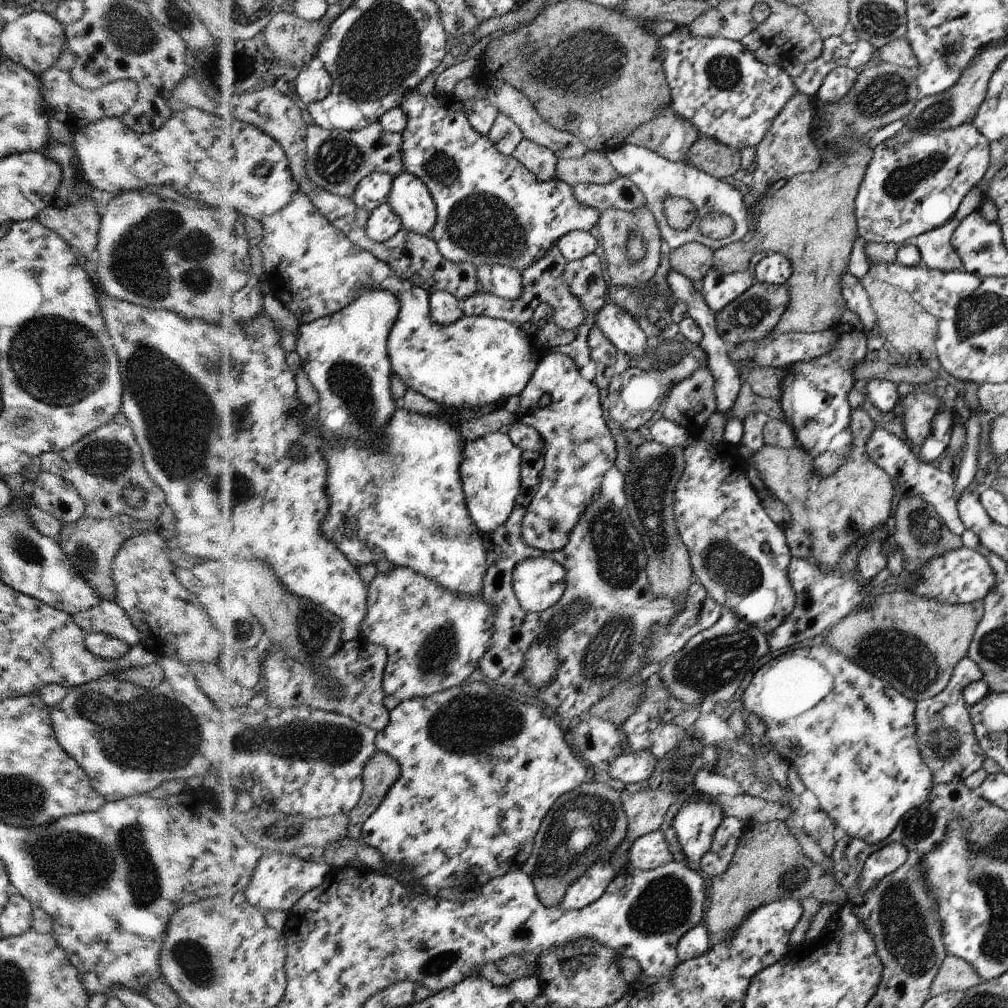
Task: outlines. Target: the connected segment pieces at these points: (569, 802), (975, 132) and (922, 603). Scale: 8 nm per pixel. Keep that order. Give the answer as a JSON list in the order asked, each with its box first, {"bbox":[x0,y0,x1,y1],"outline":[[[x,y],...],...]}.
[{"bbox":[520,780,627,907],"outline":[[[603,780],[585,782],[556,800],[537,832],[529,860],[520,869],[534,880],[541,903],[547,907],[557,907],[565,890],[588,865],[620,846],[626,830],[627,818],[621,807],[619,792]]]},{"bbox":[857,122,990,246],"outline":[[[973,122],[946,130],[917,131],[904,126],[892,138],[876,145],[873,152],[857,192],[857,231],[868,243],[894,243],[898,246],[912,242],[917,236],[954,218],[962,199],[982,180],[990,162],[989,140]]]},{"bbox":[822,587,984,701],"outline":[[[895,587],[874,596],[870,609],[858,608],[841,619],[830,629],[822,644],[831,646],[849,657],[851,661],[861,665],[863,669],[881,677],[910,700],[923,701],[932,699],[948,686],[958,662],[968,656],[970,643],[984,614],[983,600],[951,605],[917,595],[904,587]]]}]

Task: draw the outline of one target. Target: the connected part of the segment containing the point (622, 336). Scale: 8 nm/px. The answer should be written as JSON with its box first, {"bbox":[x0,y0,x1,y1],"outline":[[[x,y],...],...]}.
{"bbox":[594,301,648,361],"outline":[[[611,301],[596,312],[594,320],[595,325],[606,335],[606,338],[612,342],[618,351],[630,354],[633,361],[644,356],[644,350],[648,347],[646,334],[638,325],[635,316],[632,316],[625,308],[619,307]]]}

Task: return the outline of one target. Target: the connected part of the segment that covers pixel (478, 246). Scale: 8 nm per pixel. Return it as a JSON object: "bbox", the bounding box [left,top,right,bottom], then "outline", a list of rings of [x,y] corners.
{"bbox":[402,90,602,272],"outline":[[[416,90],[402,107],[411,116],[409,128],[403,133],[407,170],[426,182],[436,199],[439,219],[432,237],[446,258],[458,264],[472,263],[476,268],[499,264],[522,272],[573,229],[595,231],[602,215],[598,209],[579,201],[566,181],[558,178],[539,181],[519,160],[501,153],[487,135],[473,128],[464,102],[455,95],[436,92],[422,96]]]}

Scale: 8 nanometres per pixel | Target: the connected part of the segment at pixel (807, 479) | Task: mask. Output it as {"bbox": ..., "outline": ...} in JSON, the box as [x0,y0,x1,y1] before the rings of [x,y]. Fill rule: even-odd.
{"bbox":[749,407,896,571],"outline":[[[862,407],[854,409],[852,414],[853,451],[849,459],[827,477],[816,472],[812,457],[800,446],[785,449],[764,444],[749,456],[749,463],[754,464],[765,487],[769,488],[771,494],[781,500],[790,511],[790,524],[784,527],[784,531],[793,557],[816,560],[822,570],[834,571],[838,568],[837,564],[849,546],[853,545],[859,537],[874,530],[876,526],[882,526],[892,515],[892,496],[896,486],[886,471],[876,466],[866,452],[867,442],[875,426],[875,422],[866,410]]]}

